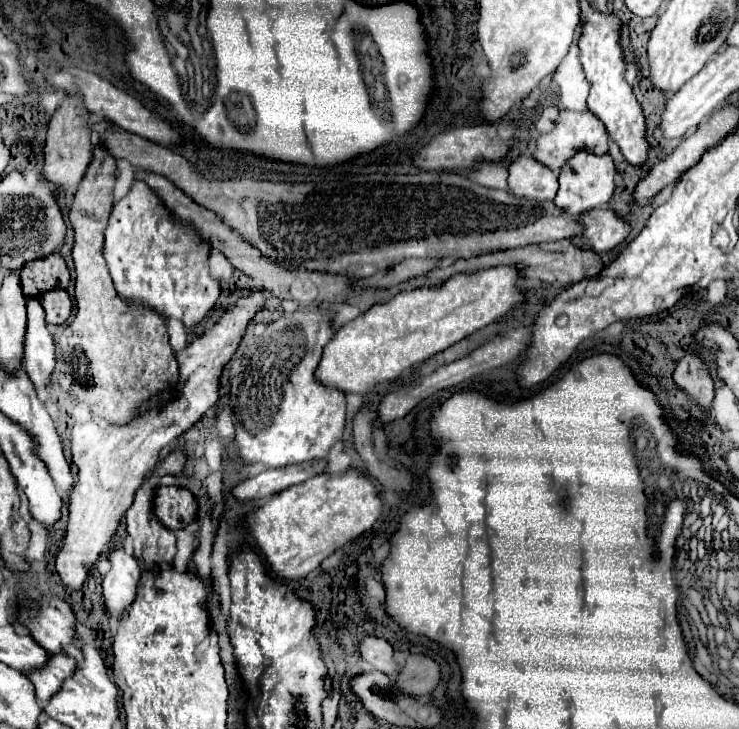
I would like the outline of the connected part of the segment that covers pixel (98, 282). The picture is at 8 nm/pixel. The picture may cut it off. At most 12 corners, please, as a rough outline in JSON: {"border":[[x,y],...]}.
{"border":[[97,147],[69,211],[77,315],[55,375],[127,425],[175,393],[163,317],[127,305],[101,255],[115,159]]}

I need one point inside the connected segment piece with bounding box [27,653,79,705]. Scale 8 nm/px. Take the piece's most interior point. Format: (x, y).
(48, 681)

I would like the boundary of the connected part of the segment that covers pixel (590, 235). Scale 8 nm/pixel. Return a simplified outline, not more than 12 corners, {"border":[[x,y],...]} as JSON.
{"border":[[611,209],[579,217],[585,231],[575,243],[597,253],[613,251],[631,223]]}

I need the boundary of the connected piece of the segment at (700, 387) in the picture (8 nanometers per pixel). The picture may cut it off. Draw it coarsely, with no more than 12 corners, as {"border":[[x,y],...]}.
{"border":[[699,353],[677,361],[673,379],[709,411],[713,379]]}

